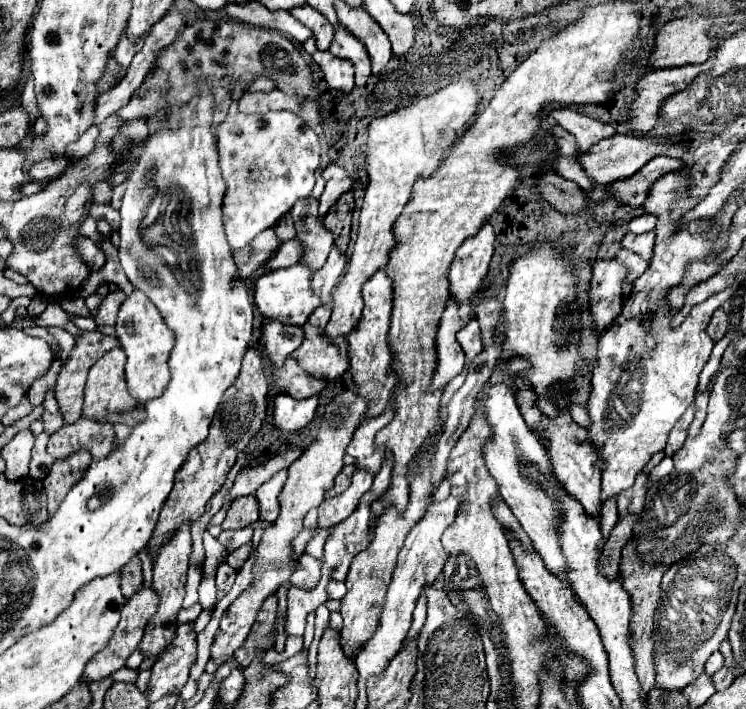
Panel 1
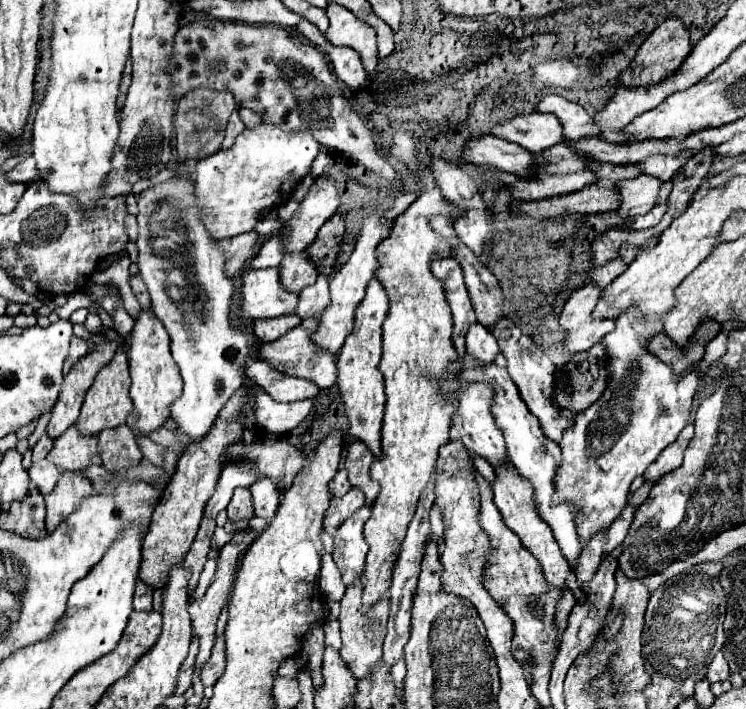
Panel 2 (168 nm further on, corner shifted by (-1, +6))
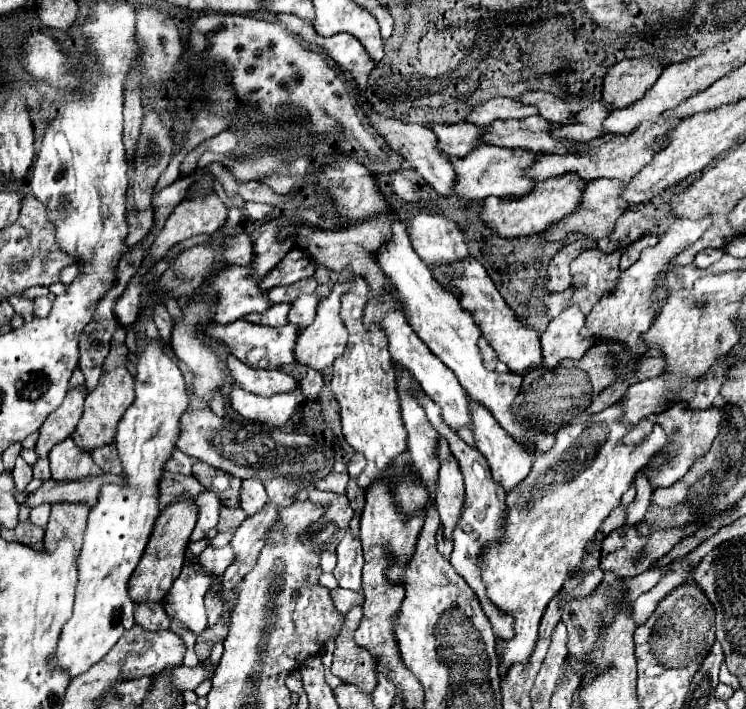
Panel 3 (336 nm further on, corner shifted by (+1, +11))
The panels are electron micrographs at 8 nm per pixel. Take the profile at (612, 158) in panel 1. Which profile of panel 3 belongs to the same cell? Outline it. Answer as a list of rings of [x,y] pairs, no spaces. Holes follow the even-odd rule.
[[[480,145],[480,149],[472,149],[468,157],[448,157],[452,167],[456,169],[456,195],[470,201],[480,201],[490,195],[494,197],[522,197],[532,189],[532,181],[524,177],[524,169],[536,161],[536,153],[522,149],[500,149],[490,145]]]

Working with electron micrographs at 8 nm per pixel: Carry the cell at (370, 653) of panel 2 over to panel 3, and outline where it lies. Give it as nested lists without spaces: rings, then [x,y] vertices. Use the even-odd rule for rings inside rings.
[[[352,607],[346,615],[346,623],[336,639],[332,673],[342,683],[356,685],[362,693],[372,693],[376,687],[376,665],[368,651],[360,649],[354,641],[354,631],[362,619],[362,607]]]

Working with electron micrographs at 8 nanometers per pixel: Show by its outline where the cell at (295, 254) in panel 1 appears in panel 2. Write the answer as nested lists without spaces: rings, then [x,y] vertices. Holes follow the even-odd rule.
[[[274,234],[262,244],[262,250],[254,256],[250,266],[252,268],[278,268],[282,262],[282,256],[284,256],[282,236]]]

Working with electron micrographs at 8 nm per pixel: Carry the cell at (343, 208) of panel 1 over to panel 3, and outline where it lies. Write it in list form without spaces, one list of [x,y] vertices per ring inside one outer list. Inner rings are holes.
[[[292,249],[280,265],[276,265],[266,277],[264,277],[264,289],[272,289],[276,285],[292,285],[304,277],[312,277],[316,271],[314,261],[308,259],[308,255],[300,249]]]

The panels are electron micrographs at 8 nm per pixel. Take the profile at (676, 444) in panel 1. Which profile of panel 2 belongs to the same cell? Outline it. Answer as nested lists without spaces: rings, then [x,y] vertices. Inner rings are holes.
[[[688,422],[684,426],[684,430],[678,434],[678,438],[670,446],[666,446],[666,450],[662,450],[662,454],[656,458],[656,462],[652,462],[652,466],[644,472],[644,478],[646,480],[658,480],[668,470],[678,468],[682,464],[682,454],[684,454],[684,448],[688,446],[692,434],[694,434],[694,424]]]

